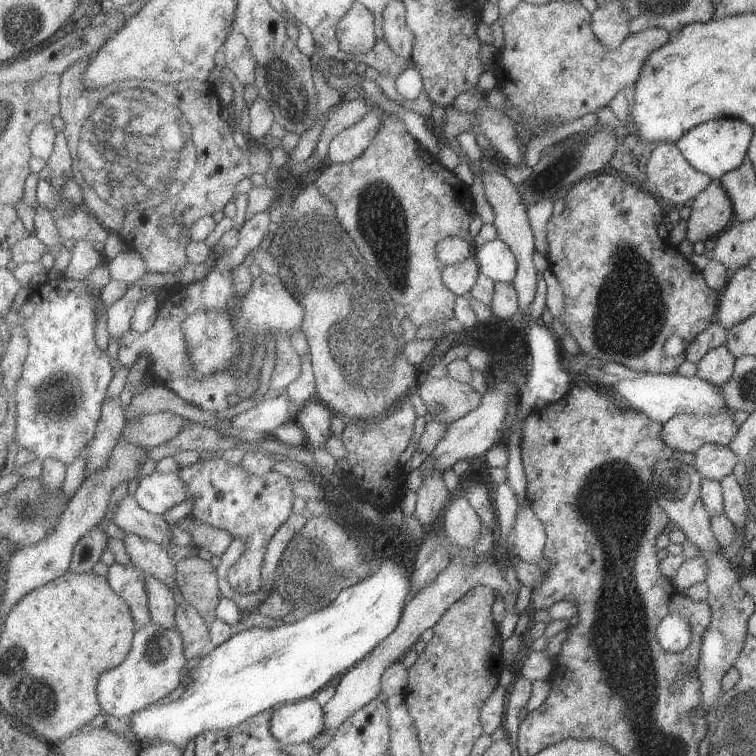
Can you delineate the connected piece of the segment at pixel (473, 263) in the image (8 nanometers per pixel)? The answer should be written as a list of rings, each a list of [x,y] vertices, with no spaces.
[[[475,253],[463,262],[446,265],[443,273],[445,284],[457,296],[471,293],[480,276],[480,264]]]

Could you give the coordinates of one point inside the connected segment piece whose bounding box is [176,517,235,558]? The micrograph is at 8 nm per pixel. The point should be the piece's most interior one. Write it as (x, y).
(217, 541)

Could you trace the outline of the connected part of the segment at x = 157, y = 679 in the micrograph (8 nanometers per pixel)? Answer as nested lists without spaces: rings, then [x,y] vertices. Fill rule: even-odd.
[[[155,622],[142,625],[136,632],[132,652],[127,660],[117,668],[105,671],[98,682],[98,697],[102,706],[102,712],[108,716],[123,717],[133,716],[138,710],[146,709],[153,703],[158,703],[165,696],[169,696],[181,682],[181,670],[188,666],[187,655],[184,651],[184,638],[178,629],[159,626]]]

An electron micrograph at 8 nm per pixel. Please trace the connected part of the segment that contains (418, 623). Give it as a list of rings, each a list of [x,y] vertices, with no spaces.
[[[487,530],[481,537],[479,544],[474,549],[461,549],[453,556],[447,570],[444,570],[433,584],[419,591],[408,604],[405,605],[403,617],[399,626],[385,640],[376,646],[364,659],[361,659],[352,669],[349,669],[335,684],[336,691],[332,698],[324,704],[325,725],[324,733],[315,737],[309,744],[319,751],[329,746],[339,727],[351,718],[358,710],[367,706],[369,702],[383,697],[382,678],[385,671],[397,661],[401,661],[405,652],[413,649],[415,642],[420,640],[425,630],[434,626],[444,617],[457,601],[460,601],[470,590],[485,585],[497,592],[498,596],[506,599],[511,588],[504,572],[491,557],[490,552],[494,547],[492,531]]]

